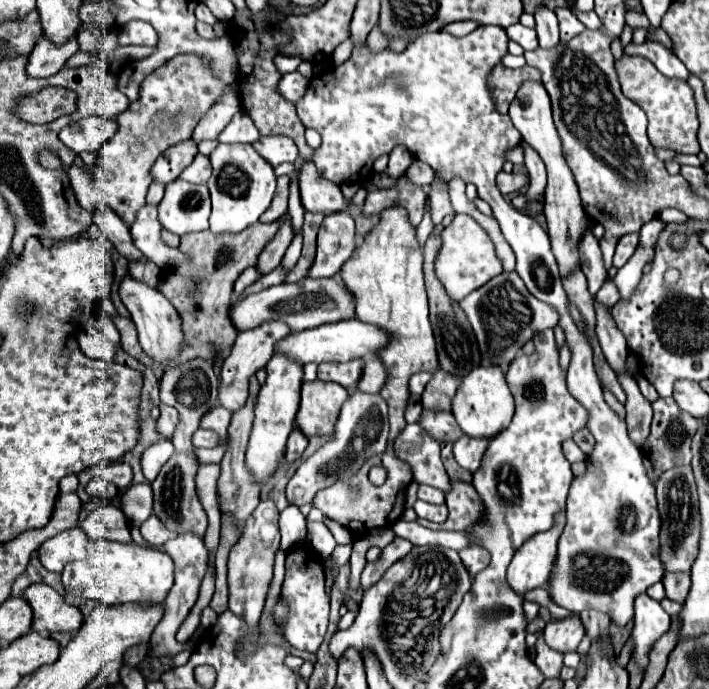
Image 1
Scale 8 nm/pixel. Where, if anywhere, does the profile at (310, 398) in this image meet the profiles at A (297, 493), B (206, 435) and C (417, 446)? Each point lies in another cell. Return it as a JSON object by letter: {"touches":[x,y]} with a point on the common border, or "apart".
{"A":{"touches":[339,414]},"B":"apart","C":"apart"}

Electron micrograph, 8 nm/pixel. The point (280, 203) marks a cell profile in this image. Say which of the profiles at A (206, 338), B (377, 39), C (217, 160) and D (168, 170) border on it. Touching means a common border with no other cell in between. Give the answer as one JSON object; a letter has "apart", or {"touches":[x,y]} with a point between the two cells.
{"A":{"touches":[271,221]},"B":"apart","C":{"touches":[271,199]},"D":"apart"}

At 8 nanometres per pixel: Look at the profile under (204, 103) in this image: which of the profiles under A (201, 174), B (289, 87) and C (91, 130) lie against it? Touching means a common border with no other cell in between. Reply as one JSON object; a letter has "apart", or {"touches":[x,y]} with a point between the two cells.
{"A":"apart","B":"apart","C":{"touches":[111,137]}}

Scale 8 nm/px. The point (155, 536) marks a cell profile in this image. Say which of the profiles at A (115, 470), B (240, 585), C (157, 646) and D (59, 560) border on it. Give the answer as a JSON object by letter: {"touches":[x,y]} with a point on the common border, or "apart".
{"A":"apart","B":"apart","C":{"touches":[167,540]},"D":"apart"}

